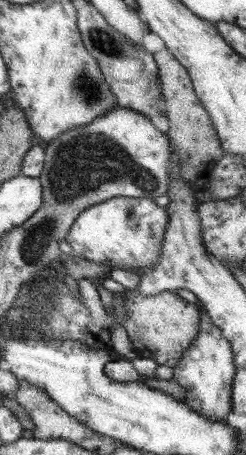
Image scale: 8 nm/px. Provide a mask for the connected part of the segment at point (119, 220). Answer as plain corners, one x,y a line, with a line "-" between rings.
116,197
83,210
66,234
66,242
70,244
78,260
91,262
111,262
116,268
142,274
152,270
162,255
162,240
168,224
166,207
158,206
154,199

